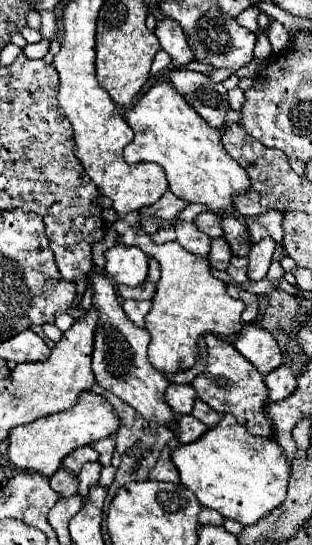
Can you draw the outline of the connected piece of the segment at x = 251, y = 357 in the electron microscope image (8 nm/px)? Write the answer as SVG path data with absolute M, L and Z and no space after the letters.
M245 324L243 332L239 334L235 348L265 376L281 366L283 356L275 342L275 338L263 332L261 326Z

